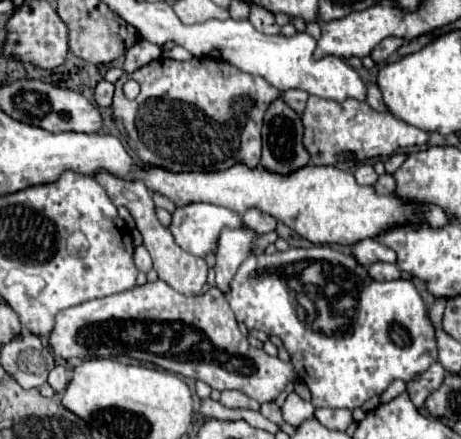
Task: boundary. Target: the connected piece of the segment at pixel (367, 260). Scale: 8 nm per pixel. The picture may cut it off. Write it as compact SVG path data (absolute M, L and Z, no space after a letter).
M359 240L357 244L351 246L353 258L363 266L369 268L375 262L395 262L395 252L389 250L387 246L375 242L375 240Z

